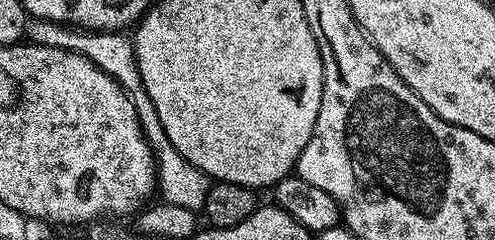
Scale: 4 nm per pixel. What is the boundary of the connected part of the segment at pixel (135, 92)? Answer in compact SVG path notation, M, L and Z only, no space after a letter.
M36 18L27 21L25 37L35 46L47 46L48 48L60 48L68 52L77 52L80 56L92 60L92 64L96 64L96 68L100 68L105 74L115 78L121 84L122 91L130 97L136 110L138 123L142 126L144 136L154 153L154 160L158 164L158 185L156 190L160 195L161 201L168 204L176 204L179 208L188 208L195 212L201 211L212 185L211 179L206 177L206 173L203 170L196 168L188 160L184 160L184 156L180 156L180 152L176 152L176 148L172 148L172 140L168 140L168 136L160 124L160 116L156 116L156 108L152 108L152 100L148 100L148 92L144 92L144 84L140 80L140 72L138 71L136 56L134 55L134 44L129 33L116 30L79 30L72 26L64 26L60 22L49 22L43 18Z

